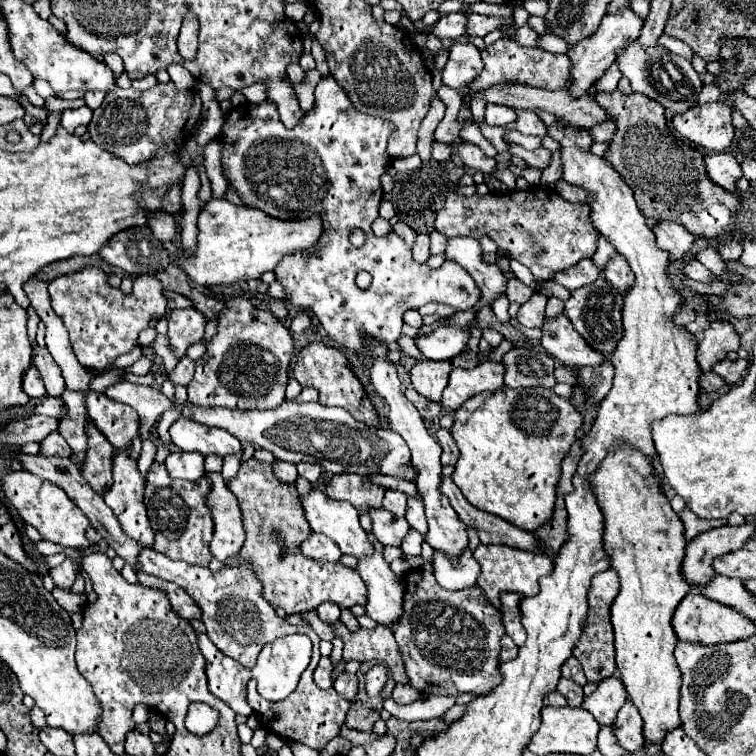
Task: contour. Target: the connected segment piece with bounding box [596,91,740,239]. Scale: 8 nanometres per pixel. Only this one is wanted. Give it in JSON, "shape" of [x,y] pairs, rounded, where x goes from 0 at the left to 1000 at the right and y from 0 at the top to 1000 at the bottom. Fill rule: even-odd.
{"shape":[[[820,120],[788,123],[788,134],[804,155],[815,163],[815,176],[804,192],[799,210],[825,234],[825,242],[839,253],[844,276],[857,290],[860,300],[868,292],[902,295],[921,313],[952,316],[968,308],[974,298],[974,276],[979,274],[979,258],[963,255],[937,239],[931,224],[931,205],[923,197],[913,197],[905,187],[897,187],[878,155],[878,142],[847,123],[823,126]]]}

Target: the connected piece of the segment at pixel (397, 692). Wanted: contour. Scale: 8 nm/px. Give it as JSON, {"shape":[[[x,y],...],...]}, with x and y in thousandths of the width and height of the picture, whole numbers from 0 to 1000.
{"shape":[[[526,903],[519,914],[519,922],[526,933],[540,933],[540,930],[548,930],[556,922],[556,914],[545,911],[545,903],[534,903],[534,906]]]}

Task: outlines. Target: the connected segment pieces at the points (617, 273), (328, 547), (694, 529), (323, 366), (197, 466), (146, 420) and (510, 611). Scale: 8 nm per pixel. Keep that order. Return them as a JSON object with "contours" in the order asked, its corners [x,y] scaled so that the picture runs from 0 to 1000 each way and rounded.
{"contours":[[[[815,335],[815,337],[804,345],[804,351],[802,351],[802,356],[799,356],[799,366],[802,366],[810,377],[815,377],[815,382],[817,382],[820,388],[825,388],[825,385],[839,374],[836,356],[833,356],[831,345],[825,345],[825,340],[820,340],[820,335]]],[[[413,705],[413,710],[407,710],[399,721],[397,729],[418,742],[447,742],[450,739],[450,726],[444,724],[444,718],[423,705]]],[[[910,671],[905,676],[899,676],[897,680],[905,697],[907,697],[907,716],[915,716],[921,708],[937,702],[937,700],[944,700],[944,697],[955,697],[960,694],[963,689],[960,687],[947,687],[947,689],[931,689],[926,684],[921,684]]],[[[410,454],[405,456],[392,475],[392,485],[389,485],[389,499],[394,501],[394,507],[399,512],[415,512],[423,517],[421,530],[426,536],[434,538],[452,538],[460,546],[466,546],[466,552],[471,552],[471,557],[484,560],[484,562],[500,562],[500,549],[492,538],[492,533],[487,530],[479,507],[468,499],[468,493],[463,491],[460,475],[442,459],[434,459],[429,454]]],[[[235,594],[220,604],[220,620],[222,620],[225,631],[230,631],[230,634],[259,636],[272,626],[270,623],[270,602],[243,599]]],[[[169,504],[146,509],[140,517],[140,525],[148,530],[159,530],[167,533],[172,538],[177,538],[185,549],[184,574],[187,583],[198,581],[201,575],[201,565],[206,560],[206,554],[220,544],[233,538],[233,530],[220,528],[209,515],[204,512],[188,512],[188,509],[177,509]]],[[[664,784],[664,813],[669,837],[680,845],[683,853],[693,853],[696,835],[690,829],[690,811],[688,811],[690,787],[685,784]]]]}

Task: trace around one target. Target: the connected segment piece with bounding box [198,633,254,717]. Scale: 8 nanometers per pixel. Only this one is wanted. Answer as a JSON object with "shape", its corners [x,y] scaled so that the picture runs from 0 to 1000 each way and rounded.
{"shape":[[[262,837],[262,856],[272,869],[278,914],[302,930],[315,946],[333,946],[336,938],[325,925],[325,903],[333,896],[331,885],[323,885],[323,880],[307,874],[307,869],[291,864],[270,837]]]}

